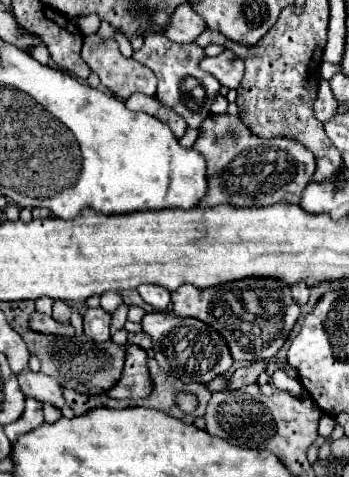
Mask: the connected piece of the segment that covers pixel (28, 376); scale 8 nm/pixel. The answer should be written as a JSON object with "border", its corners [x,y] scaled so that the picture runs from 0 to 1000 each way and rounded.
{"border":[[[69,776],[57,784],[52,801],[57,801],[69,830],[86,830],[86,834],[103,834],[109,843],[138,843],[138,847],[160,851],[178,864],[178,872],[189,872],[189,876],[212,872],[212,864],[195,855],[183,830],[178,830],[178,813],[160,797],[138,792],[132,784],[115,784],[115,780]]]}

